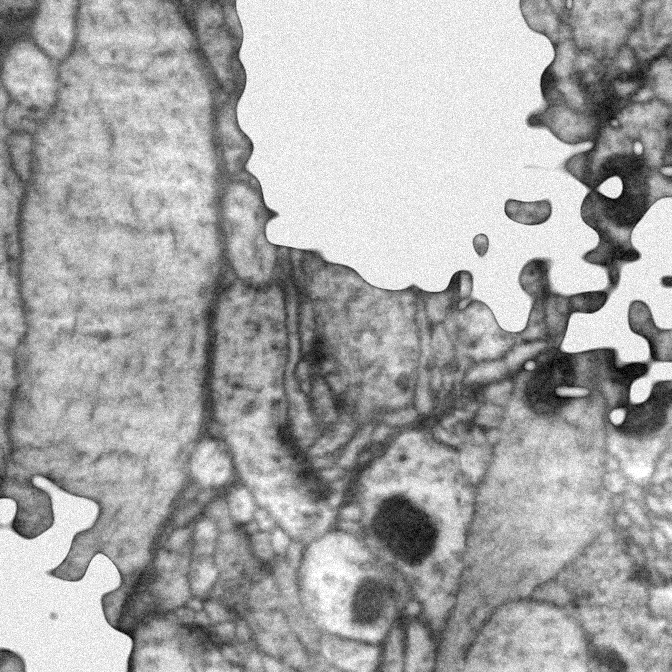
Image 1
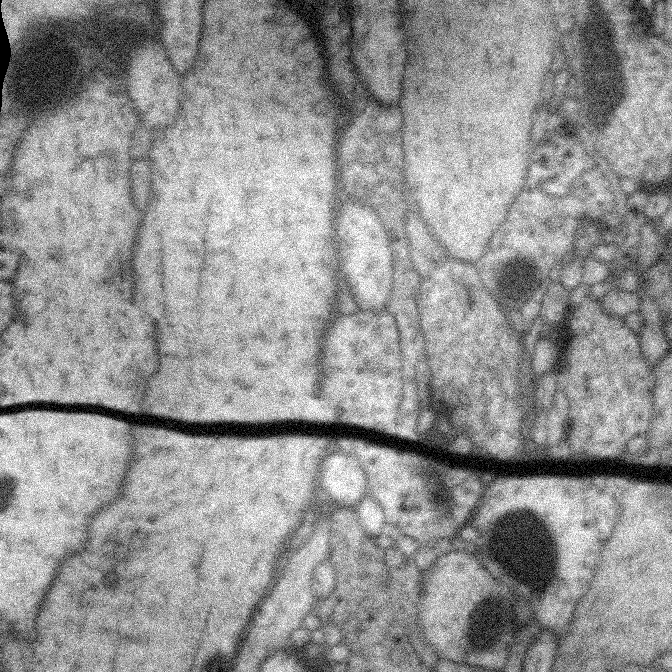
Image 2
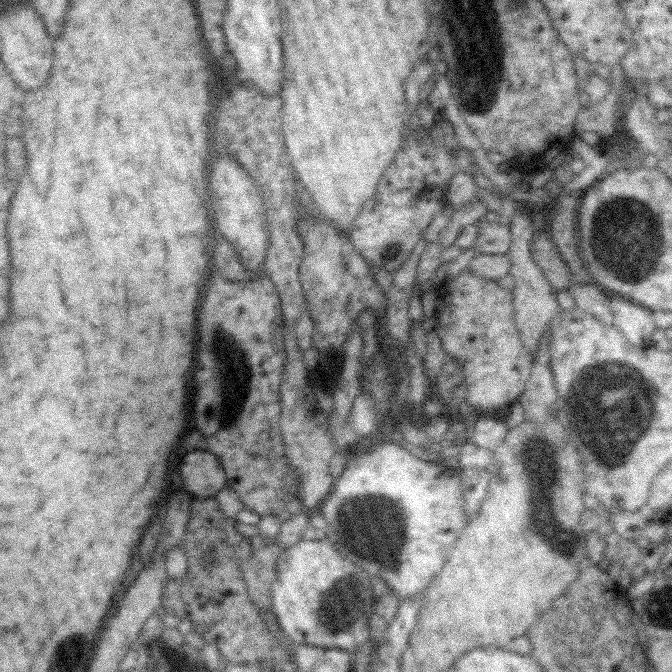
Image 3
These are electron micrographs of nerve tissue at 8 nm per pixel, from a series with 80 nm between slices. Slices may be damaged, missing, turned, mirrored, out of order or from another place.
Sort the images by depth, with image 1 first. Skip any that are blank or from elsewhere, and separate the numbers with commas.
1, 2, 3

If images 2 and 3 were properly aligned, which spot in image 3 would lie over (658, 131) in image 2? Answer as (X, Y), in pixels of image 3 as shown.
(534, 103)

